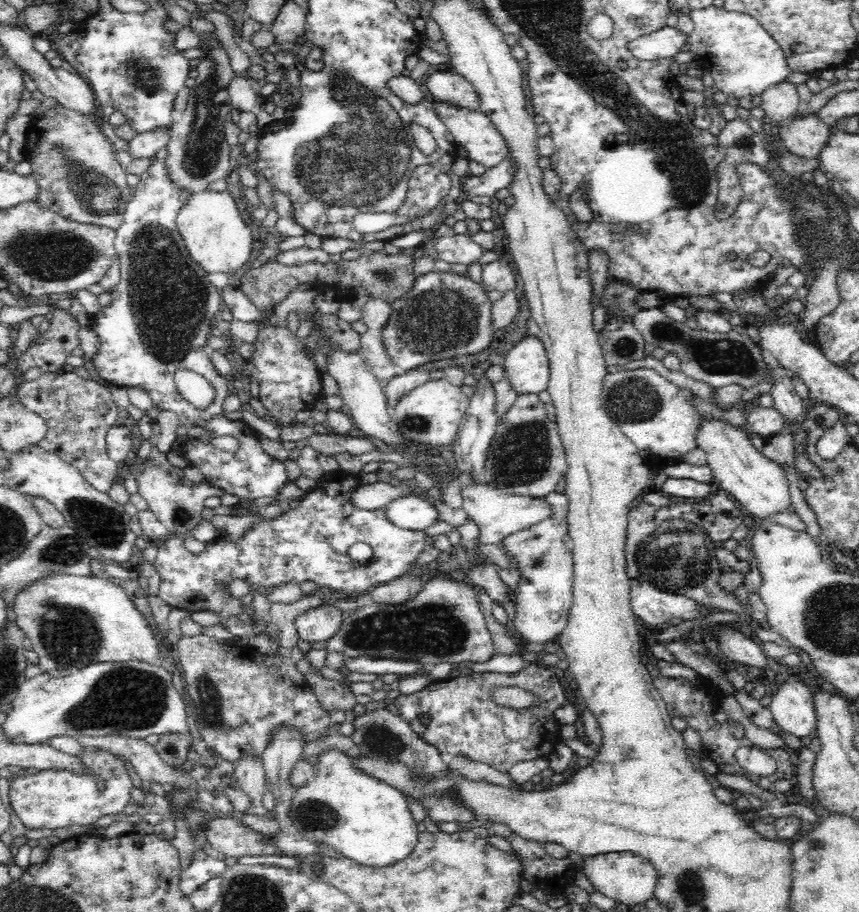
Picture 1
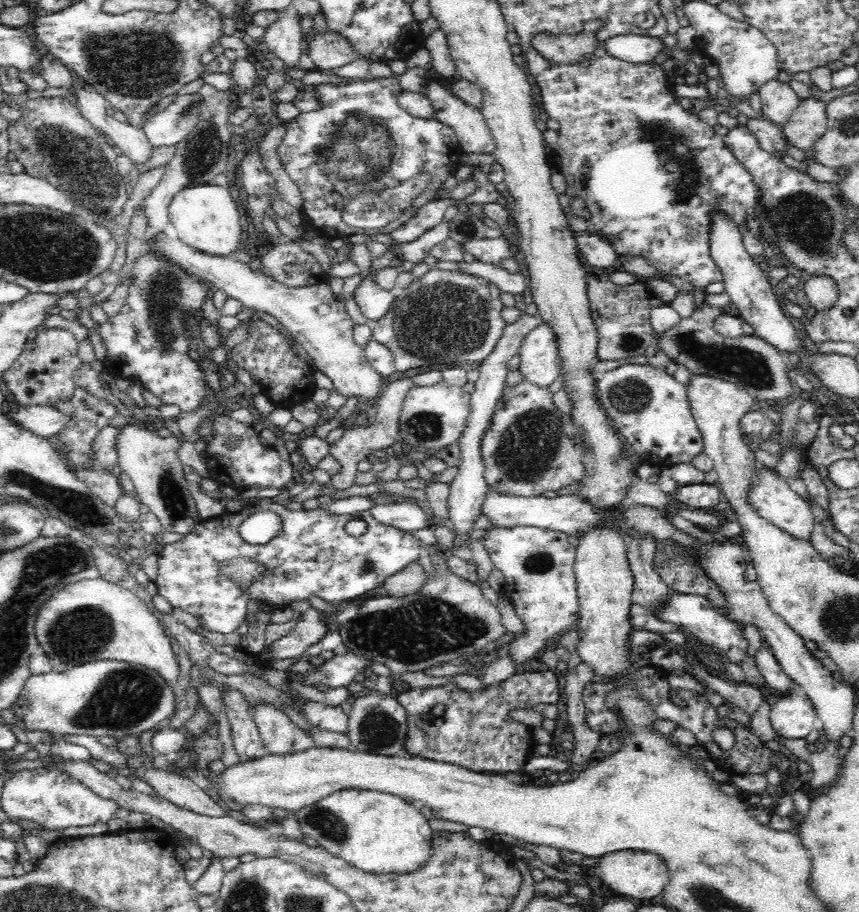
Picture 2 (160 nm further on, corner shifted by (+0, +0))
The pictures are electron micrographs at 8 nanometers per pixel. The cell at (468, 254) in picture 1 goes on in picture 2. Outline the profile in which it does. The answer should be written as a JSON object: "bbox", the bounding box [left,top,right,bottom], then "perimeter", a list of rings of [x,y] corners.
{"bbox":[460,237,516,265],"perimeter":[[[499,237],[490,240],[470,240],[461,244],[460,249],[465,253],[472,254],[480,262],[500,265],[504,258],[516,259],[514,246],[508,238]]]}

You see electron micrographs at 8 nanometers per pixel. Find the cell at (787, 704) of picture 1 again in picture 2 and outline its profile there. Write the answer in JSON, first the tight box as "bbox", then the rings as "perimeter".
{"bbox":[770,691,818,739],"perimeter":[[[802,691],[789,692],[772,704],[770,720],[775,736],[790,739],[805,739],[818,723],[815,708]]]}

